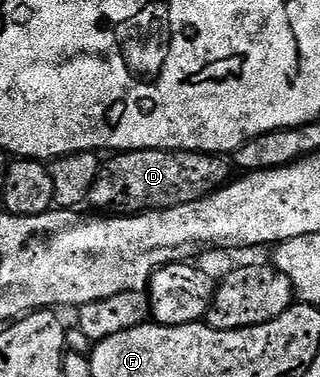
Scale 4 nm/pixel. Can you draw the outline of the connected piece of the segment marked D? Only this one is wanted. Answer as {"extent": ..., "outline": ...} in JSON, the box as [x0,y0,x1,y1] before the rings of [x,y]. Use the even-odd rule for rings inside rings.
{"extent":[87,151,230,215],"outline":[[[121,151],[113,154],[109,163],[105,162],[100,168],[100,172],[96,175],[94,185],[90,189],[87,197],[89,204],[93,203],[95,210],[100,213],[111,213],[112,215],[139,215],[141,211],[161,211],[167,207],[174,205],[186,205],[190,201],[198,201],[202,197],[206,197],[210,193],[214,193],[225,183],[229,182],[228,167],[230,171],[230,163],[227,158],[219,155],[207,155],[204,151]]]}

